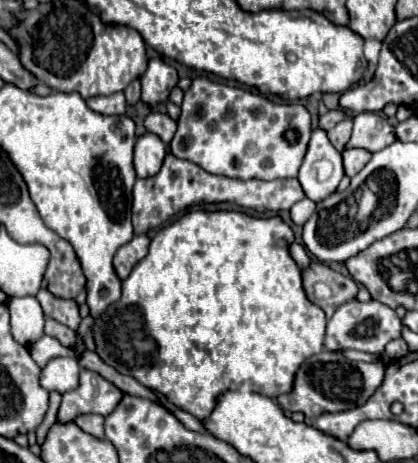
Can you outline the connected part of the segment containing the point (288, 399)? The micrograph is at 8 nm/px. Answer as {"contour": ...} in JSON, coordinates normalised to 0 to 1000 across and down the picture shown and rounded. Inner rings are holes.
{"contour":[[[770,758],[737,771],[703,810],[699,844],[665,853],[660,870],[689,888],[718,888],[732,901],[761,901],[770,892],[828,888],[842,879],[866,875],[895,840],[919,819],[919,784],[871,784],[871,780],[837,780],[813,762]]]}

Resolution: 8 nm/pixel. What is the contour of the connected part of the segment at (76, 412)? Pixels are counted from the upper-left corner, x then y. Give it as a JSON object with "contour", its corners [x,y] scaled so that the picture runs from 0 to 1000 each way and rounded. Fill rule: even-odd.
{"contour":[[[191,797],[191,827],[182,844],[158,844],[148,853],[139,914],[167,914],[182,909],[182,901],[211,892],[258,896],[282,875],[287,862],[292,862],[287,840],[263,832],[234,806]]]}

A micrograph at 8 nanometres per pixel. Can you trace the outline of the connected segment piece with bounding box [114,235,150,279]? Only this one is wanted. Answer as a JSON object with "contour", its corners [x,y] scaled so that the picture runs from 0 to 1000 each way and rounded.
{"contour":[[[325,508],[311,525],[301,525],[282,538],[282,546],[273,555],[273,581],[287,603],[301,603],[311,594],[316,577],[349,555],[354,529],[359,529],[354,508]]]}

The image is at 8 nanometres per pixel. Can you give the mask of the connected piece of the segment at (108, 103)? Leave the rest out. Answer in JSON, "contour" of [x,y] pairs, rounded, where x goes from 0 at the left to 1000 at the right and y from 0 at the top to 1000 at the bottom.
{"contour":[[[273,201],[273,205],[239,205],[239,210],[215,210],[211,218],[211,231],[230,244],[244,244],[244,248],[297,248],[301,240],[301,218],[297,218],[297,205],[292,201]]]}

